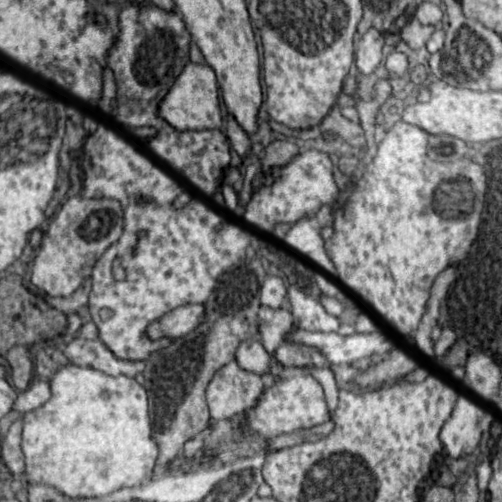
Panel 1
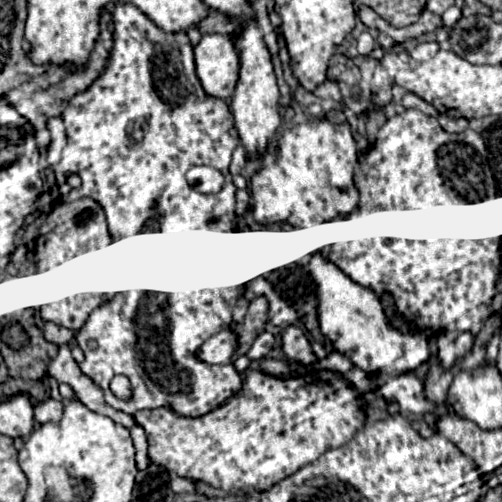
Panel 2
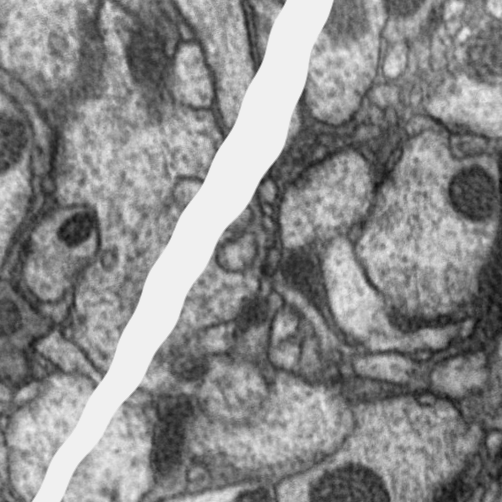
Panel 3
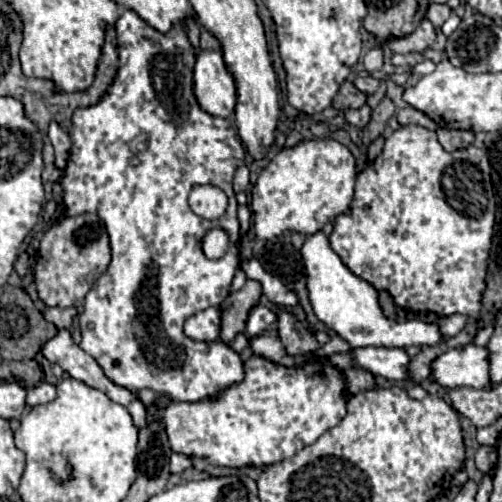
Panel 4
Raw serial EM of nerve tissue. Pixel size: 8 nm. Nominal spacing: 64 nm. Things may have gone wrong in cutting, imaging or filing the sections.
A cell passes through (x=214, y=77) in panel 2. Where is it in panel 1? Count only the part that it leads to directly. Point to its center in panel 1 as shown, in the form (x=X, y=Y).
(x=193, y=104)

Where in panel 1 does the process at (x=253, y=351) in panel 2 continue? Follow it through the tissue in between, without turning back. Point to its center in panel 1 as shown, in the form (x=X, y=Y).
(x=274, y=291)

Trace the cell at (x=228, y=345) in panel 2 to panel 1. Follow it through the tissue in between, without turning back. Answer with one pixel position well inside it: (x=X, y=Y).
(x=181, y=320)

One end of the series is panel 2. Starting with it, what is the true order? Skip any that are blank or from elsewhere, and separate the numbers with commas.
2, 4, 3, 1

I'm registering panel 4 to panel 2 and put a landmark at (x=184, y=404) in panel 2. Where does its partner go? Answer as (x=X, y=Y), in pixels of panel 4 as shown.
(x=180, y=382)

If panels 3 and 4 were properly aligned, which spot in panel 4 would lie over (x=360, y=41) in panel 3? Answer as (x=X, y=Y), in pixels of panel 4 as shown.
(x=341, y=32)

